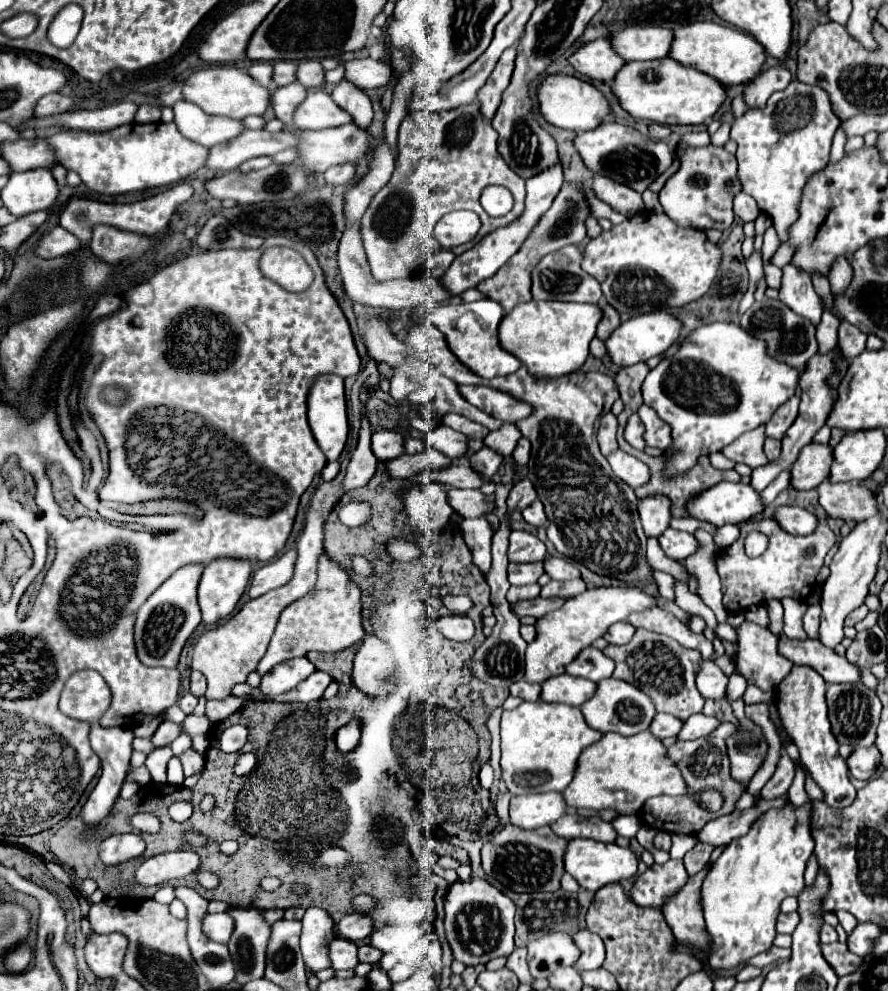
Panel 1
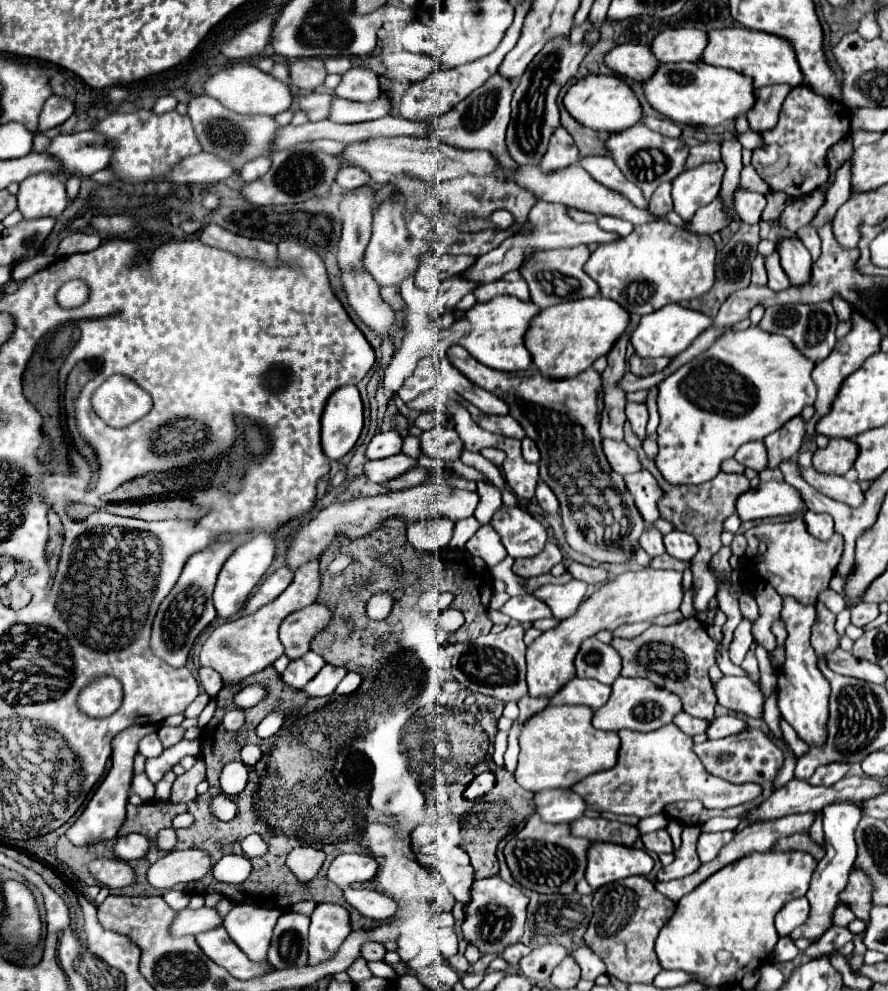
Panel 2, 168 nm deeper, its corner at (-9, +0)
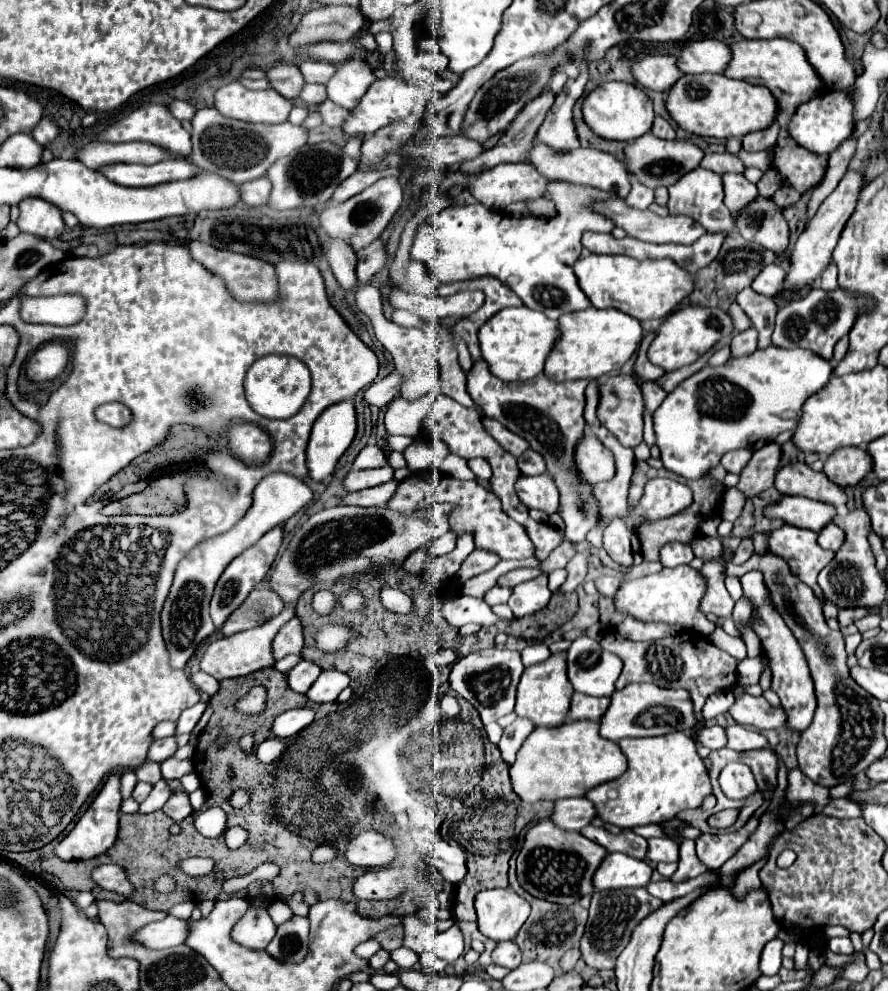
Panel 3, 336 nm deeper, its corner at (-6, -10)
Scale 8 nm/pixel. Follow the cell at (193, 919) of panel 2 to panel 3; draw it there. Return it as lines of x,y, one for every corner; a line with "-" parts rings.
166,915
166,919
150,923
140,931
136,931
132,935
132,941
148,949
166,949
182,945
186,941
186,935
188,935
188,923
172,915

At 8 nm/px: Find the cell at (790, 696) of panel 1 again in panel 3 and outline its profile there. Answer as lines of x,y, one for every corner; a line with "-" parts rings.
748,571
740,577
742,583
742,591
744,597
754,605
752,611
752,629
754,633
760,637
762,641
762,649
770,659
770,669
772,669
772,691
780,697
786,713
788,713
788,729
796,729
796,731
804,731
812,719
814,719
814,711
816,711
816,695
814,695
814,683
810,677
810,669
806,663
806,657
796,641
796,637
792,635
792,631
788,629
788,625
784,623
784,619
778,615
778,611
774,609
772,601
768,599
768,591
766,585
762,581
762,573
760,571

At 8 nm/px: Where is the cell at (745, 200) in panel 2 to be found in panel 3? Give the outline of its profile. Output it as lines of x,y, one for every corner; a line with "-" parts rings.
728,173
722,175
724,179
724,203
736,215
740,209
744,209
750,201
758,197
758,189
754,183
750,183
744,175

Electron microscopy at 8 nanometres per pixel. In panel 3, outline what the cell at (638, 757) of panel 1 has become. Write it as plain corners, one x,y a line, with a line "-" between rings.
676,731
664,737
622,739
618,745
628,757
628,771
586,793
586,797
596,805
602,821
624,829
670,821
684,809
700,807
704,797
712,793
706,767
696,753
692,737
686,733

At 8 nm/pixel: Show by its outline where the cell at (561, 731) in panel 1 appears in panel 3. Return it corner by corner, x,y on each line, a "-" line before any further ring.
566,721
554,729
536,727
510,765
510,779
518,797
526,803
582,797
596,785
620,777
628,769
628,761
618,743
600,737
598,729
598,721

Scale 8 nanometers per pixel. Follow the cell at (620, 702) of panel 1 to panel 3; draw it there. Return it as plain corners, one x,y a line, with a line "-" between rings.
632,683
622,691
614,691
612,703
600,719
600,735
610,741
620,741
624,737
654,737
674,731
688,733
696,723
698,719
692,711
692,699
688,691
668,691
652,683

